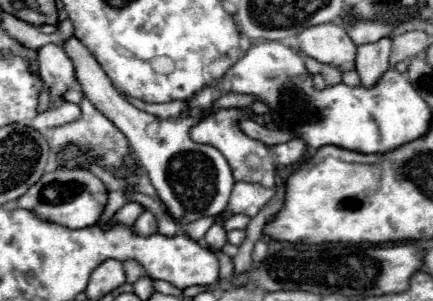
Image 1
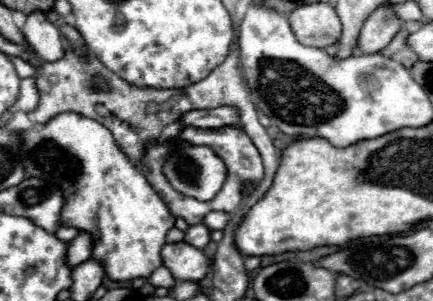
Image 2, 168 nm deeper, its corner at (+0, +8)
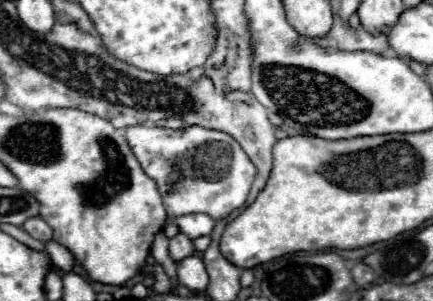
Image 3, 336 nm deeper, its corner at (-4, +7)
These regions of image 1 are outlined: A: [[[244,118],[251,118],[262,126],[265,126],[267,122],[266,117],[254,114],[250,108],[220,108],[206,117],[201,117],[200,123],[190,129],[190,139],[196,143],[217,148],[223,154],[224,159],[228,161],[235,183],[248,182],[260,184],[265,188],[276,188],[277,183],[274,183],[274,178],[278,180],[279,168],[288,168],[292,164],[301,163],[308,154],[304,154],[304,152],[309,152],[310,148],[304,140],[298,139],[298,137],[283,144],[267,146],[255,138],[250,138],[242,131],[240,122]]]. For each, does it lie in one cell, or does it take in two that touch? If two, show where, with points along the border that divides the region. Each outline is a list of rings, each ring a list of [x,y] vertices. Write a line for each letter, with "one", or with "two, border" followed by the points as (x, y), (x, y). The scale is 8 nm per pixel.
A: one

